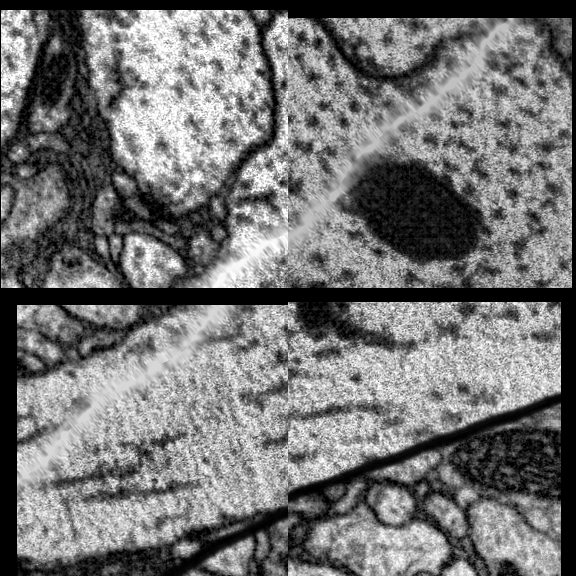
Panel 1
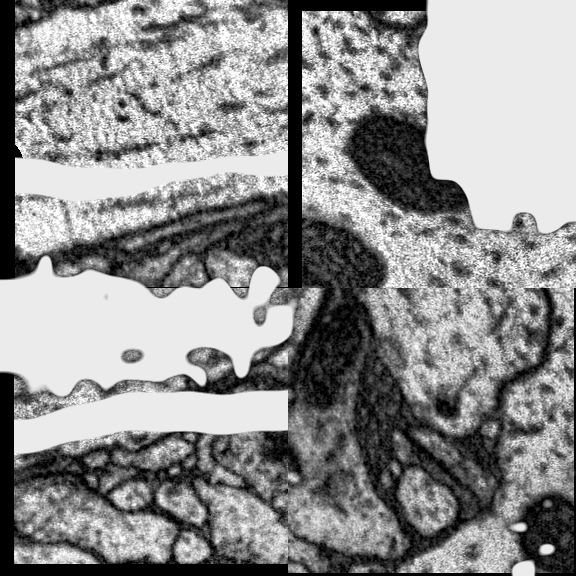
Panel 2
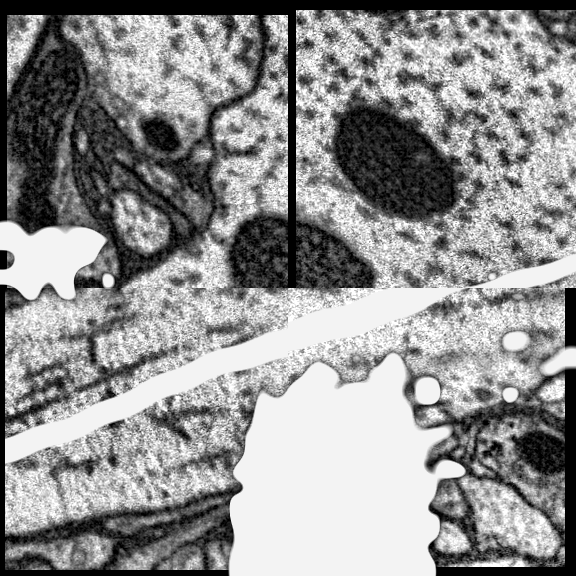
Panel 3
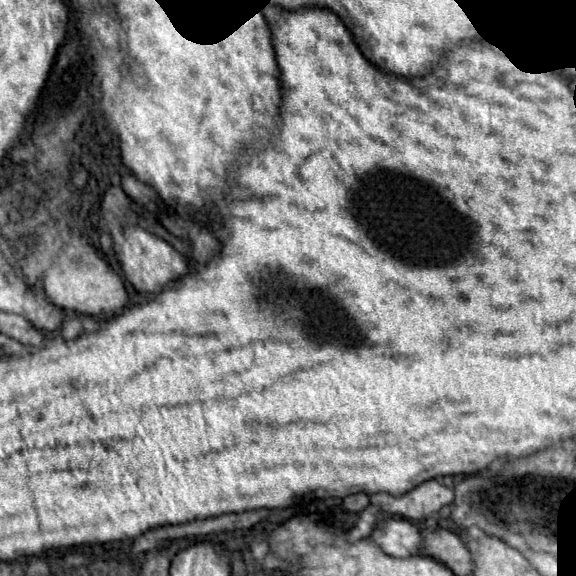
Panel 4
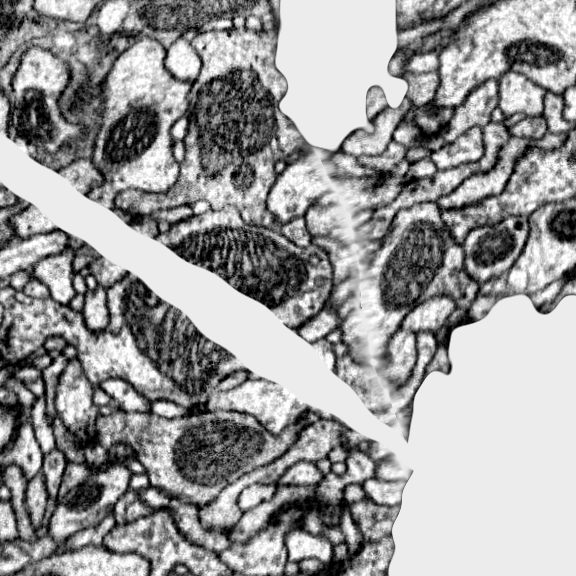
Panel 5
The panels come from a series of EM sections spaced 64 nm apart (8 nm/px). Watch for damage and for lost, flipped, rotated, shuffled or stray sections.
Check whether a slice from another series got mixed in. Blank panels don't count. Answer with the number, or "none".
5

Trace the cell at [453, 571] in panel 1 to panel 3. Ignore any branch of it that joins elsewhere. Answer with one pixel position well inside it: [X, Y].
[450, 540]

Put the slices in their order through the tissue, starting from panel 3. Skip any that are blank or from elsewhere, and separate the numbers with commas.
3, 2, 4, 1

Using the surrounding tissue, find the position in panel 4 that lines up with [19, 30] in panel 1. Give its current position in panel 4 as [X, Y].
[37, 30]

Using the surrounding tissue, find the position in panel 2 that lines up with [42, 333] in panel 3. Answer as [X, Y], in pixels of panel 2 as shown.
[56, 46]

